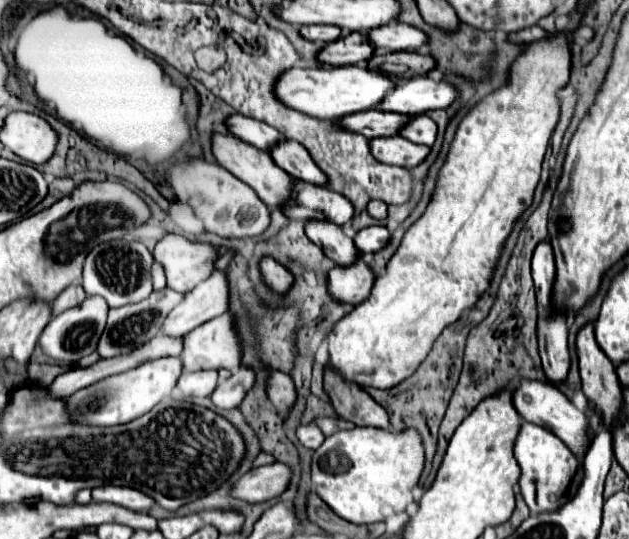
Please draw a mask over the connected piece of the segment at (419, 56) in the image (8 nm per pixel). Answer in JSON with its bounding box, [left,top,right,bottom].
[367,51,435,79]

